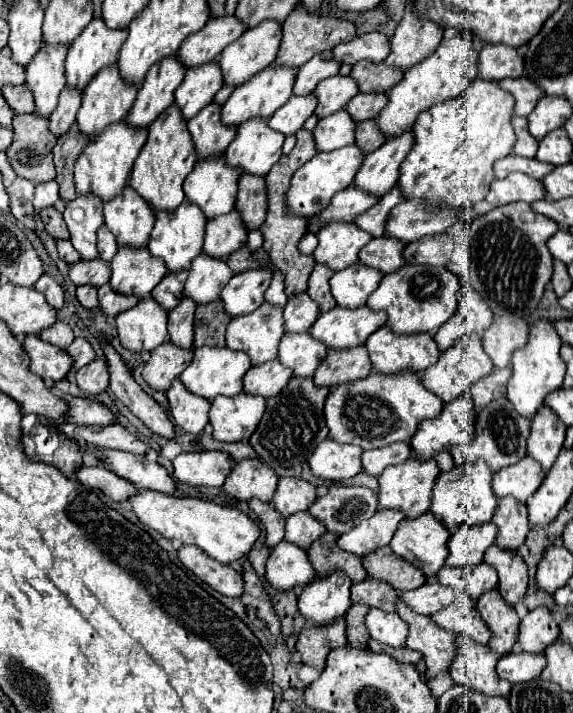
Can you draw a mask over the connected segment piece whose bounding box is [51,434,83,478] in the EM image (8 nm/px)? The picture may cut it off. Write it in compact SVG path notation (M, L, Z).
M63 434L59 448L51 456L51 464L57 466L67 478L71 478L77 472L77 468L81 468L81 464L83 464L81 458L83 458L83 452L79 450L79 446Z

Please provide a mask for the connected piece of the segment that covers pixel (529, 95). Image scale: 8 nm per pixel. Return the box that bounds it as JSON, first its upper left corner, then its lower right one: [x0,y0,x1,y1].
[499,76,543,116]

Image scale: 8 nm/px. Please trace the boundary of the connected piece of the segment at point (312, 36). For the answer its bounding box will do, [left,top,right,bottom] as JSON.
[275,4,355,68]

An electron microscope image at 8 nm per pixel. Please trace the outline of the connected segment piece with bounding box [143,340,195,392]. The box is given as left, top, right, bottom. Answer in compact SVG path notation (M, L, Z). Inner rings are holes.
M169 340L157 346L153 352L149 352L151 358L143 368L145 382L155 390L165 392L173 378L177 378L189 366L189 360L193 360L193 350L195 348L177 348L175 344L169 344Z

